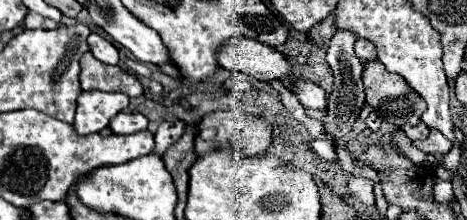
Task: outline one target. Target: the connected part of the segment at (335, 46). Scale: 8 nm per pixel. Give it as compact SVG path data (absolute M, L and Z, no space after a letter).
M337 30L335 36L331 38L331 42L329 42L327 62L329 62L329 66L331 66L331 70L333 70L335 86L333 86L333 92L331 92L331 96L329 96L327 110L325 110L325 116L323 116L323 128L325 128L325 132L309 142L311 150L313 150L321 160L329 162L331 166L337 162L335 146L337 146L337 144L341 142L341 138L351 130L355 118L359 116L359 112L361 112L361 108L363 108L363 104L365 104L365 92L363 92L363 82L361 82L363 64L361 64L361 60L355 56L353 44L355 44L353 34L343 32L343 30Z

